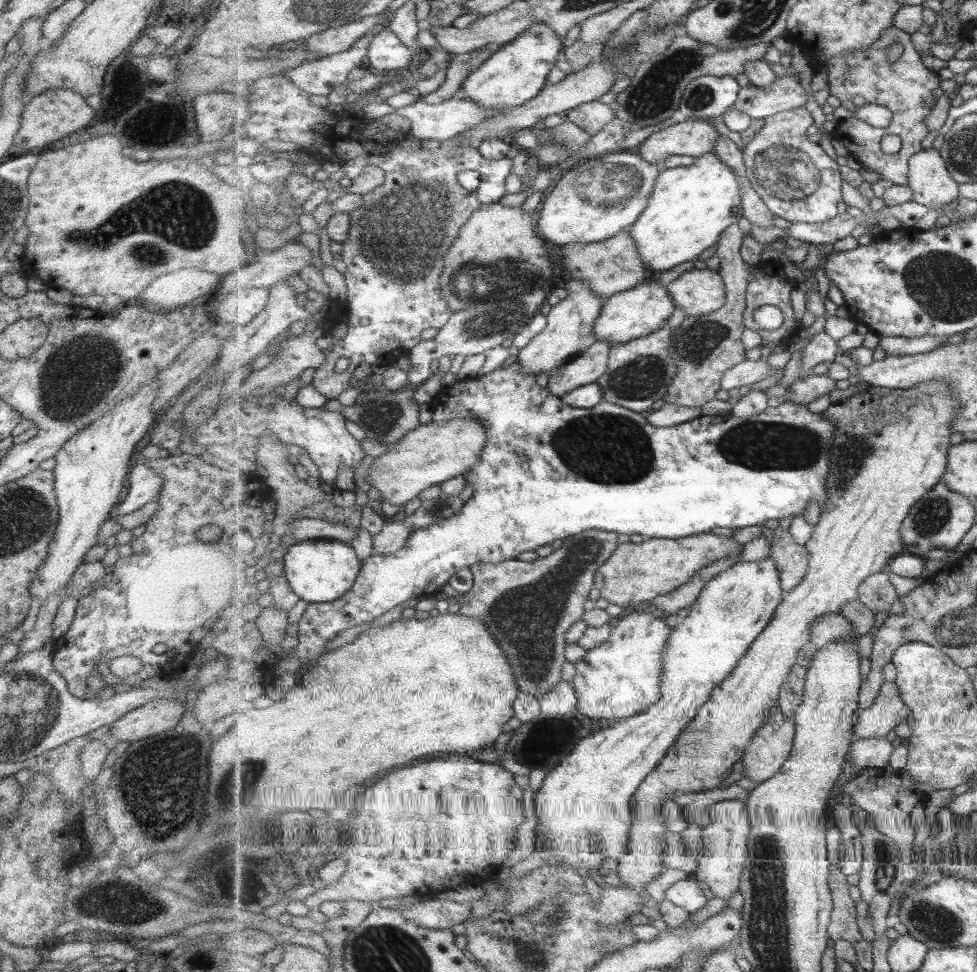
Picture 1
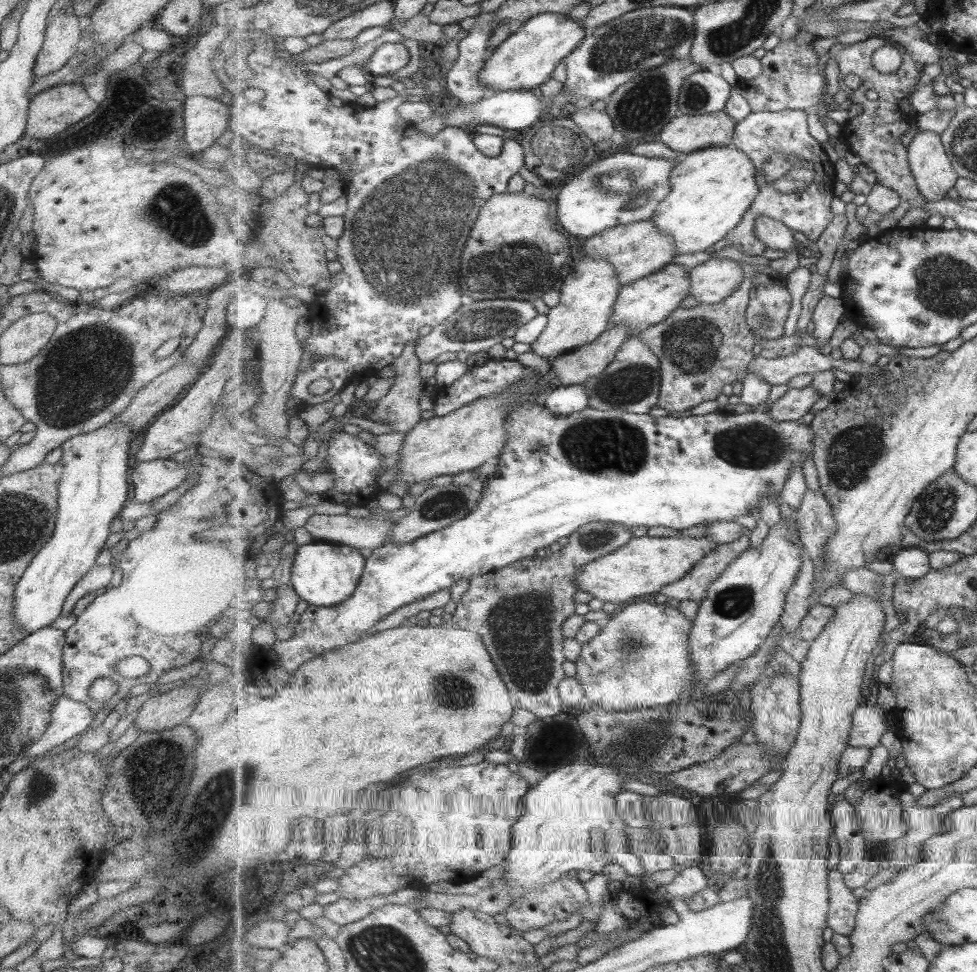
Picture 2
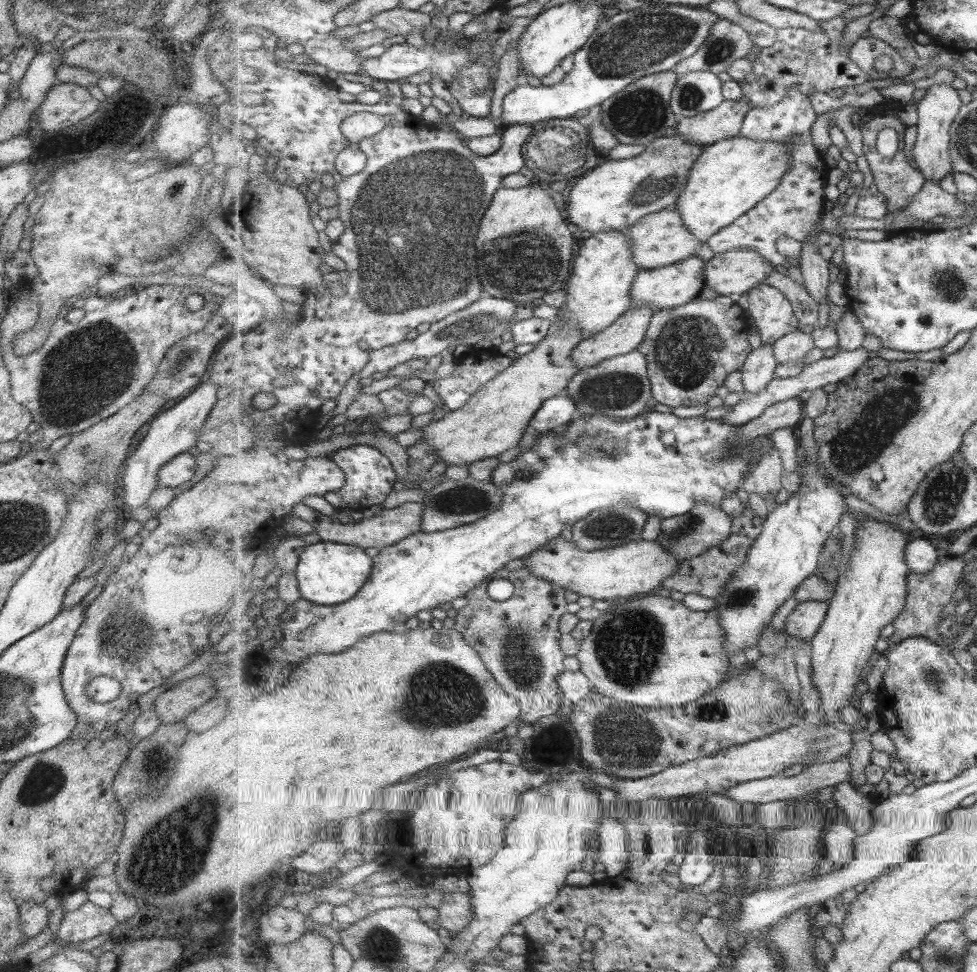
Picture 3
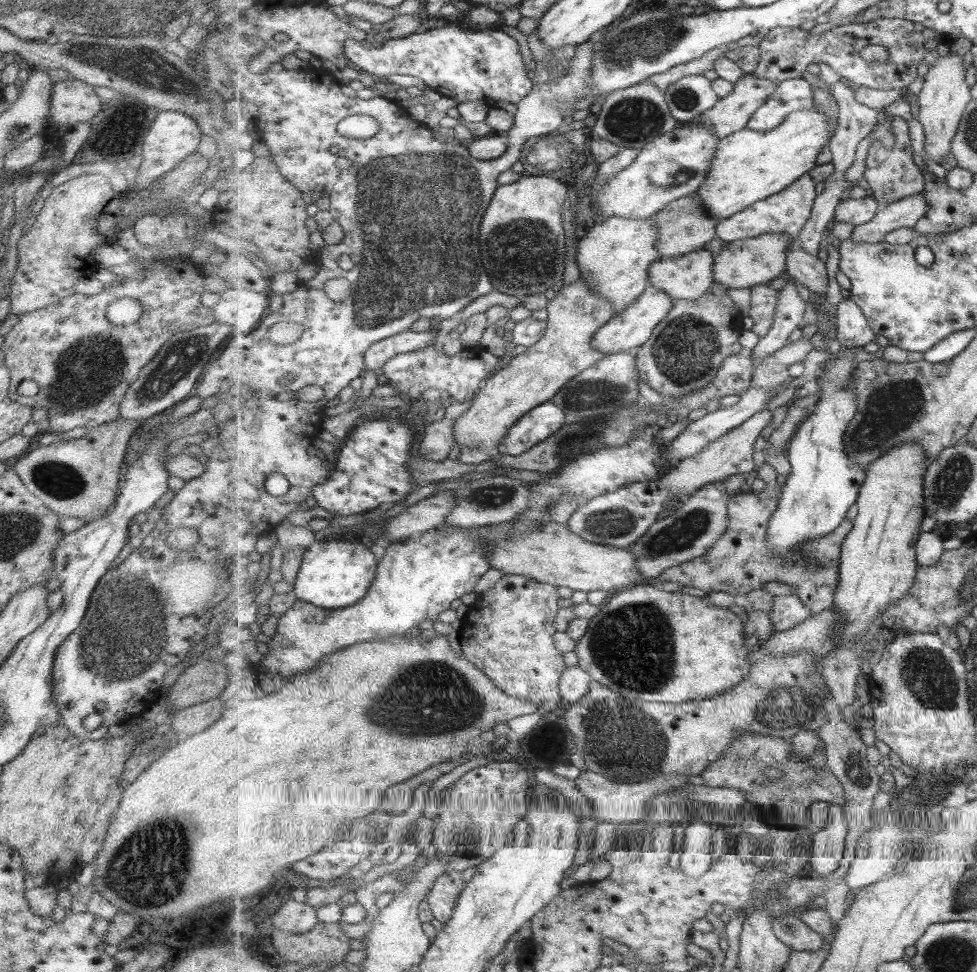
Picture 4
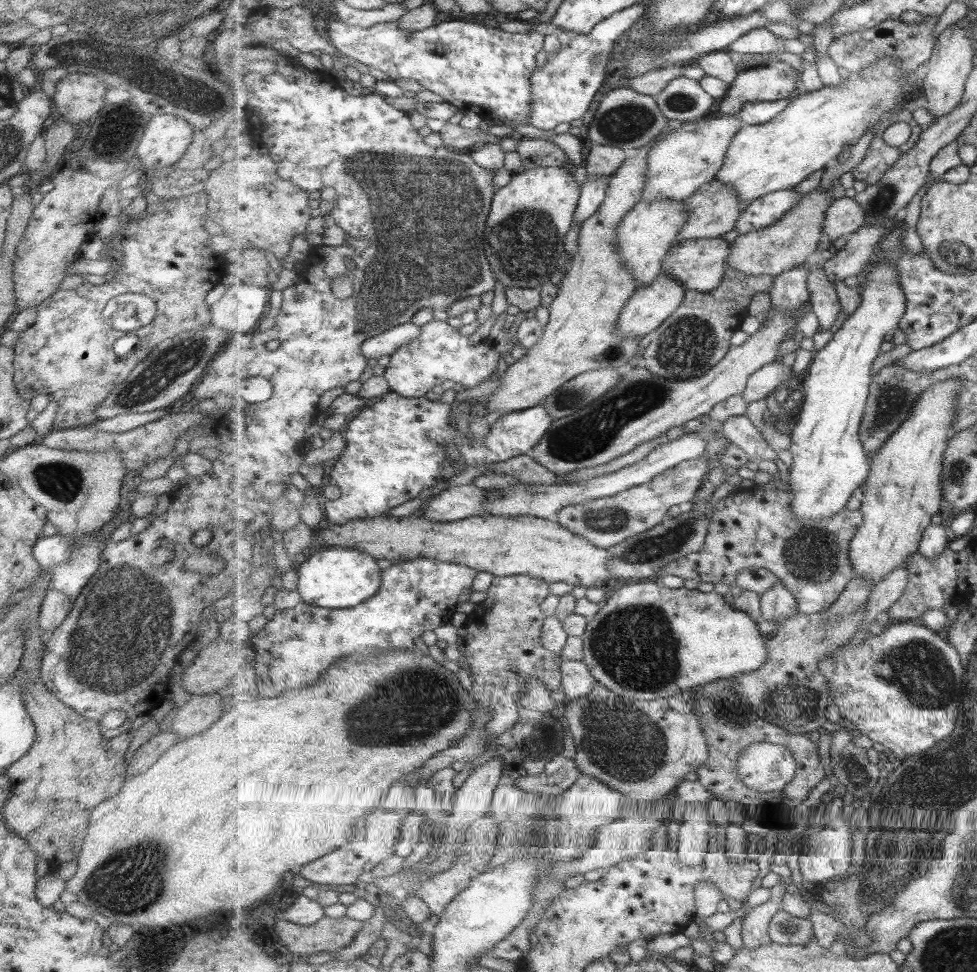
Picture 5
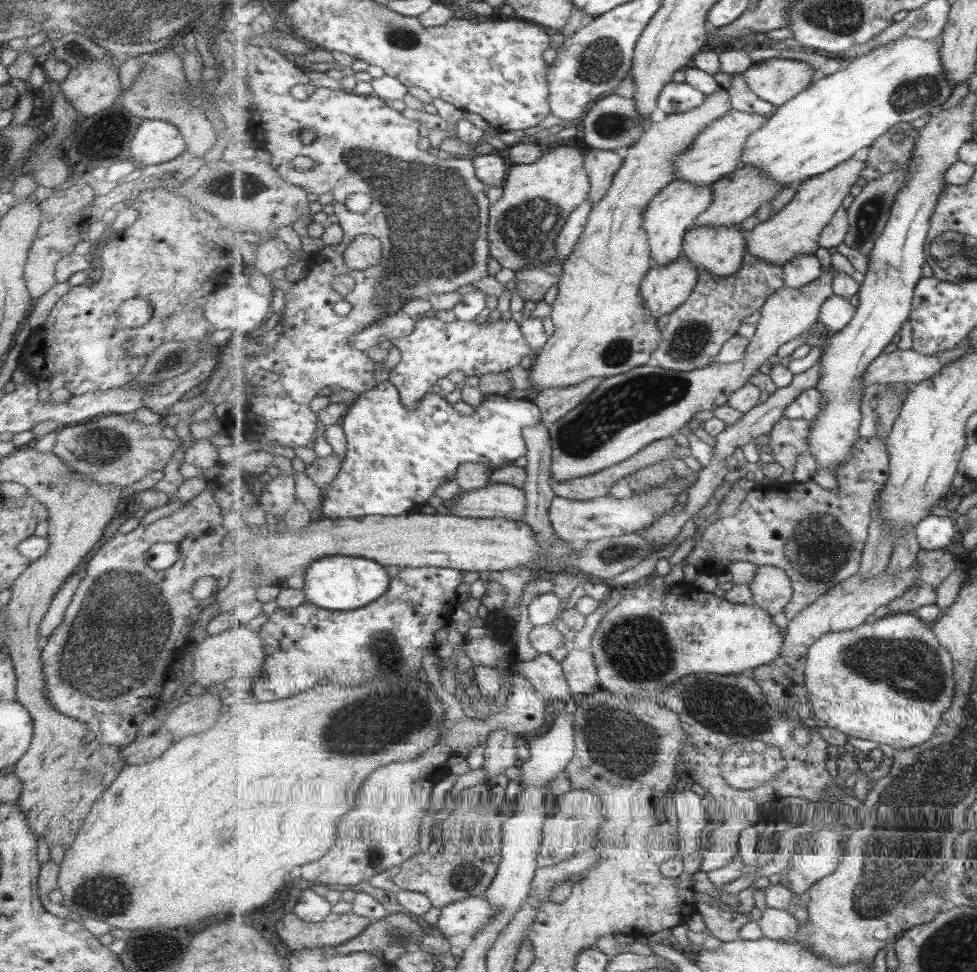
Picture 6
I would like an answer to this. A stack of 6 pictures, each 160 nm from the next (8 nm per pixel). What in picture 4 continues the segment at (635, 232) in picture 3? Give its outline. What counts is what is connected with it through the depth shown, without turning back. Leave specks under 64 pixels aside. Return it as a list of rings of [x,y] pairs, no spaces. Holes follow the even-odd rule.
[[[693,193],[688,197],[677,199],[670,202],[660,213],[654,215],[651,219],[655,226],[659,227],[659,241],[657,241],[657,250],[660,258],[679,258],[693,252],[703,250],[705,244],[717,238],[719,219],[715,218],[702,203],[699,193]]]

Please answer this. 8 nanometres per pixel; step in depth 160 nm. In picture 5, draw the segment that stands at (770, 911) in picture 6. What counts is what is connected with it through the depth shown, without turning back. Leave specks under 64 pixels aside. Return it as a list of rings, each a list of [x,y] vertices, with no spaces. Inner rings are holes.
[[[779,911],[772,916],[769,934],[773,943],[782,945],[804,945],[812,940],[814,922]]]

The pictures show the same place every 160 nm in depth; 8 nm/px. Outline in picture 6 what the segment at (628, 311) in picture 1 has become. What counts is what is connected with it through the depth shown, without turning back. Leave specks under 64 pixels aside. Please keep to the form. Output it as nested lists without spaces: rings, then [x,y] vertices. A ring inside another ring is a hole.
[[[699,226],[685,236],[683,257],[697,264],[701,273],[729,277],[744,265],[745,233],[729,226]]]

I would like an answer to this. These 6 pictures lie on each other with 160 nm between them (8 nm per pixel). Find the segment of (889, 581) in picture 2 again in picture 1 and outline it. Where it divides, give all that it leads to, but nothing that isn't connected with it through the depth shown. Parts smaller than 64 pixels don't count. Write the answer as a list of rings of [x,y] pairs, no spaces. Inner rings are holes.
[[[886,570],[872,574],[860,584],[858,599],[876,612],[891,610],[891,606],[899,602],[897,590],[889,582]]]

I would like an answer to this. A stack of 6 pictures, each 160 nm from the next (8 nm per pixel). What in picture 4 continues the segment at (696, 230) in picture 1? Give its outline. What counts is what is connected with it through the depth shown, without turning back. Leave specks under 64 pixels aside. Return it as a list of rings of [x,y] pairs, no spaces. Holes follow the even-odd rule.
[[[815,104],[815,107],[810,109],[796,110],[795,113],[791,113],[776,129],[760,131],[747,128],[730,134],[719,143],[716,157],[712,161],[712,169],[697,193],[701,195],[702,203],[708,212],[720,221],[724,221],[756,202],[780,193],[804,174],[811,172],[817,166],[819,154],[827,144],[830,144],[835,133],[836,130],[830,123],[830,116],[822,113],[819,106]]]

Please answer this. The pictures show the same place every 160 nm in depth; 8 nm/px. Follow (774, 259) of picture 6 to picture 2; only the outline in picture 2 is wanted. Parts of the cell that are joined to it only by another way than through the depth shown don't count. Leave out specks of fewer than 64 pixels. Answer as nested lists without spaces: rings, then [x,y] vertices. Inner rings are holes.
[[[712,258],[689,271],[691,293],[699,304],[715,304],[730,298],[745,280],[741,263]]]

